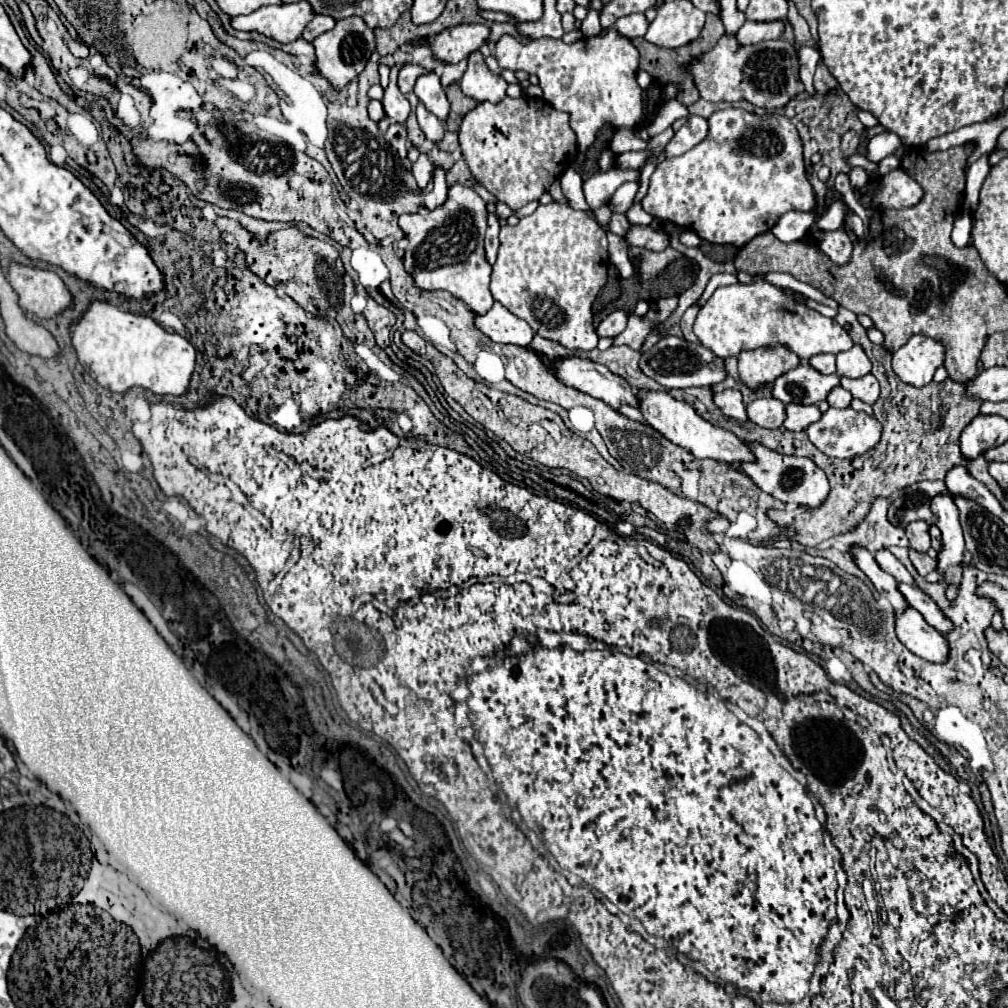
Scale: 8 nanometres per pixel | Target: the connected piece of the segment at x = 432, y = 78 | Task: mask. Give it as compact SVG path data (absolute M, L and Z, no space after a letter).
M432 71L428 75L418 77L416 85L414 85L414 93L420 99L420 103L432 113L436 115L442 123L446 123L448 119L448 111L450 111L450 103L446 99L446 93L440 85L438 75Z

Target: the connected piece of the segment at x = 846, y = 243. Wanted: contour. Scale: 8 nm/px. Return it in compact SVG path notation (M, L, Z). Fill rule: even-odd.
M836 229L836 231L826 231L824 239L820 241L820 249L838 265L844 265L850 261L852 253L852 241L846 233L846 229Z

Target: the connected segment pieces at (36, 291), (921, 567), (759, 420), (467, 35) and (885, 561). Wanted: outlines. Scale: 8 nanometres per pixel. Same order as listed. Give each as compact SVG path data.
M12 263L8 281L18 295L18 305L40 319L56 319L74 307L72 293L54 271Z
M910 551L910 559L912 559L912 565L916 567L916 571L926 577L930 571L936 569L936 561L928 555L928 553L920 553L920 551Z
M762 397L762 399L752 401L746 407L746 411L748 411L748 419L754 421L756 425L766 427L766 429L776 429L776 427L782 427L786 409L784 409L784 403L780 403L778 399Z
M470 23L444 29L436 37L432 37L428 45L434 51L434 57L442 59L444 63L458 63L472 51L478 51L488 41L488 37L490 27L482 23Z
M882 549L882 551L878 551L874 557L876 557L878 565L880 565L886 573L890 573L896 581L900 581L900 583L908 583L908 585L914 585L914 587L916 587L914 577L906 571L906 567L904 567L904 565L890 553L890 551Z

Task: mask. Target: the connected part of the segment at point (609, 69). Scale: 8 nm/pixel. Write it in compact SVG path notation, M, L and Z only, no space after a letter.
M610 29L602 37L582 37L568 45L562 39L540 37L522 45L510 35L496 43L496 59L502 69L526 71L536 75L544 91L544 99L558 111L570 113L572 129L578 135L578 147L584 153L604 123L634 129L642 121L644 103L642 89L636 83L638 51L632 41Z

